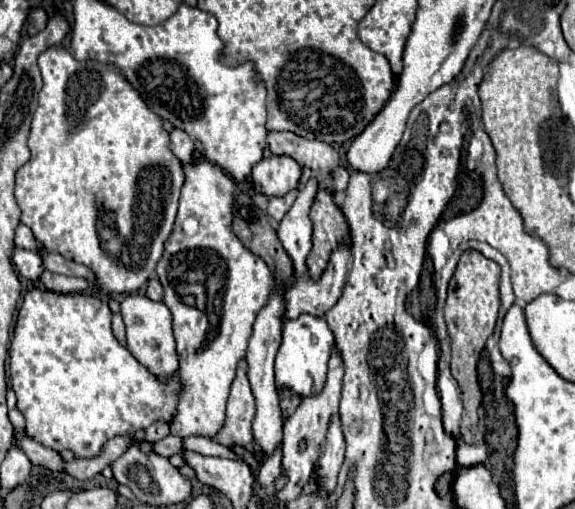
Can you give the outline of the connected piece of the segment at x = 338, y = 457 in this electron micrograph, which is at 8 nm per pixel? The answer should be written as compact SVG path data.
M333 415L329 421L327 437L325 437L325 447L321 447L321 457L319 457L319 483L325 491L333 491L337 487L337 473L343 465L345 457L345 437L341 431L341 419L339 415Z

